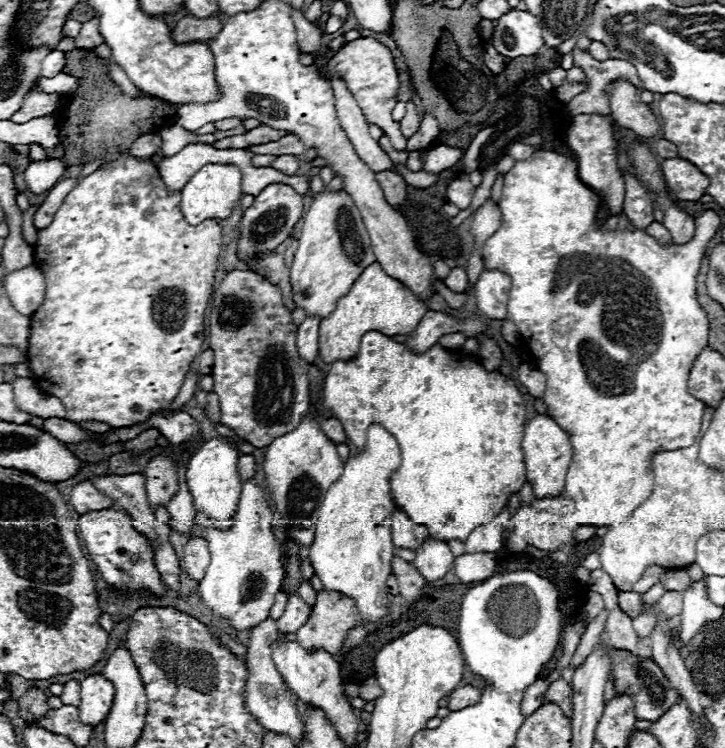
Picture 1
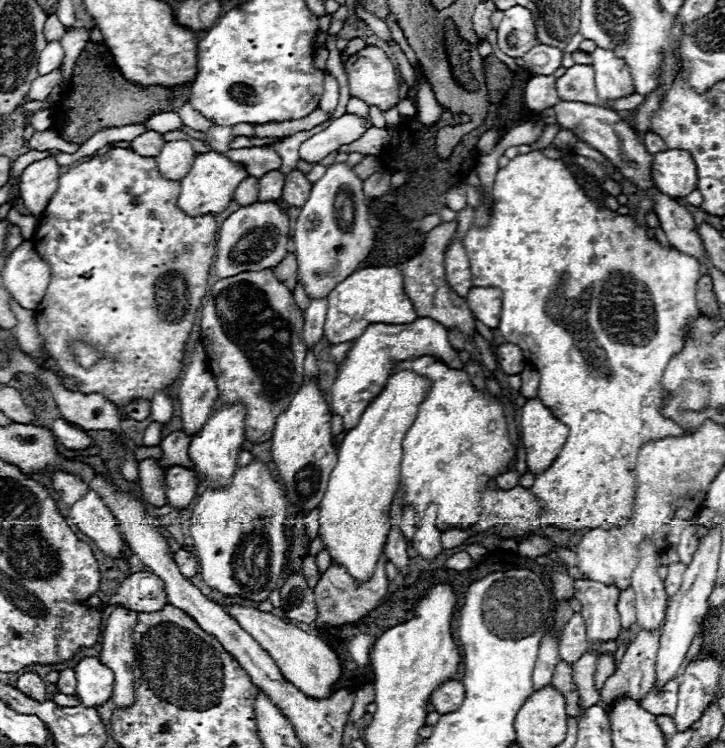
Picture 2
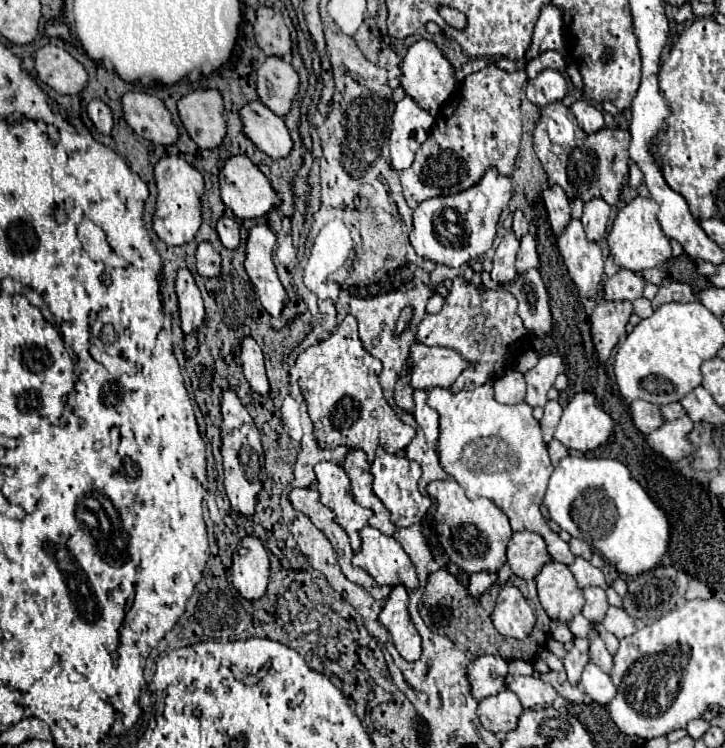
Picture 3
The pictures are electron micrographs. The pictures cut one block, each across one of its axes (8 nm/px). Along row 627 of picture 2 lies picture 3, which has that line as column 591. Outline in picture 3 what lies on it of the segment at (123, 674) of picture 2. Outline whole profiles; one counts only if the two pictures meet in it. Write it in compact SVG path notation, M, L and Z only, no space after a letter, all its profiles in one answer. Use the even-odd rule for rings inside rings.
M576 100L576 102L570 106L570 110L572 110L572 114L576 116L580 128L582 128L586 134L594 134L594 132L598 132L598 130L604 126L602 112L600 112L596 106L592 106L592 104L584 102L584 100Z

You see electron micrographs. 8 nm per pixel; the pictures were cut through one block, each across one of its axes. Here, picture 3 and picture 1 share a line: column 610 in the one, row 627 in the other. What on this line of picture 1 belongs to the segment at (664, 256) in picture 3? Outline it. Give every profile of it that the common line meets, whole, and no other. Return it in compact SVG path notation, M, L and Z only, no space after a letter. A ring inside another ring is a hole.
M252 480L242 484L242 494L238 510L228 532L218 532L216 528L206 528L204 538L210 548L210 566L200 580L198 594L208 610L226 620L236 632L260 626L274 604L276 592L282 588L284 568L280 562L280 550L276 536L270 530L272 510L268 506L266 492Z

